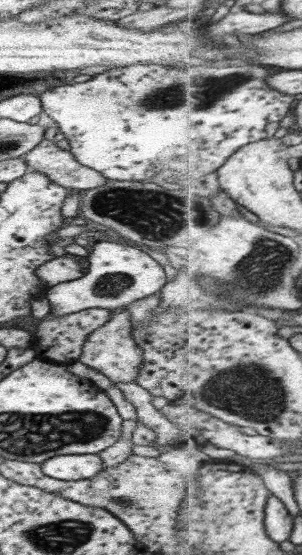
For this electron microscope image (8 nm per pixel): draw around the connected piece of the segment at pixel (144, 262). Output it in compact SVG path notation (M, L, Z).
M98 241L86 259L87 269L80 278L46 288L44 296L52 316L87 310L123 310L135 301L159 292L169 279L170 268L160 267L147 253L127 242Z

